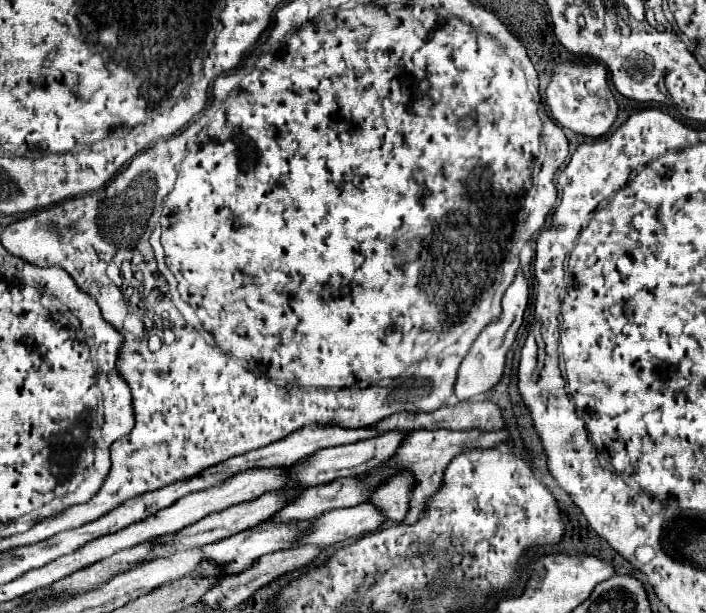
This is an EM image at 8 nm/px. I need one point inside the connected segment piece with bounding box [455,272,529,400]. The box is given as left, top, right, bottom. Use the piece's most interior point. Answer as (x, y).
(481, 370)

